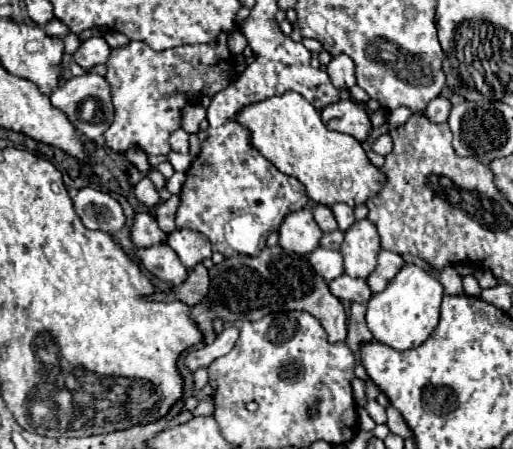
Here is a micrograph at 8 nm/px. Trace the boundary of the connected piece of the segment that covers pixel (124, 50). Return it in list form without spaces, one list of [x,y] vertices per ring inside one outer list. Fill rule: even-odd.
[[[129,42],[127,46],[111,48],[111,54],[105,66],[107,66],[105,80],[111,84],[113,106],[115,106],[115,120],[111,128],[105,132],[105,144],[115,152],[127,152],[133,146],[139,146],[151,156],[151,154],[171,152],[169,136],[183,126],[181,112],[189,102],[199,102],[203,96],[213,98],[217,92],[225,90],[231,84],[229,80],[233,74],[231,70],[233,56],[229,56],[227,42],[211,42],[211,44],[199,44],[199,46],[187,44],[187,46],[163,50],[163,52],[155,52],[147,48],[147,44],[143,42]]]

